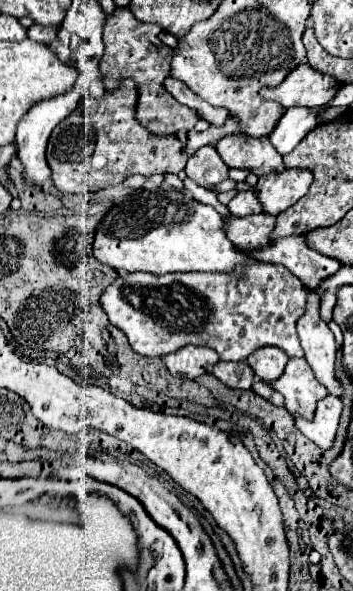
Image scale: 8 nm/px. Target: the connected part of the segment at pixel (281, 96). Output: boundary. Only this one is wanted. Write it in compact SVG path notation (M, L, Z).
M301 63L277 87L263 87L259 93L263 99L277 101L287 109L287 107L321 107L335 97L335 91L337 91L337 85L333 77L317 73L307 63Z

